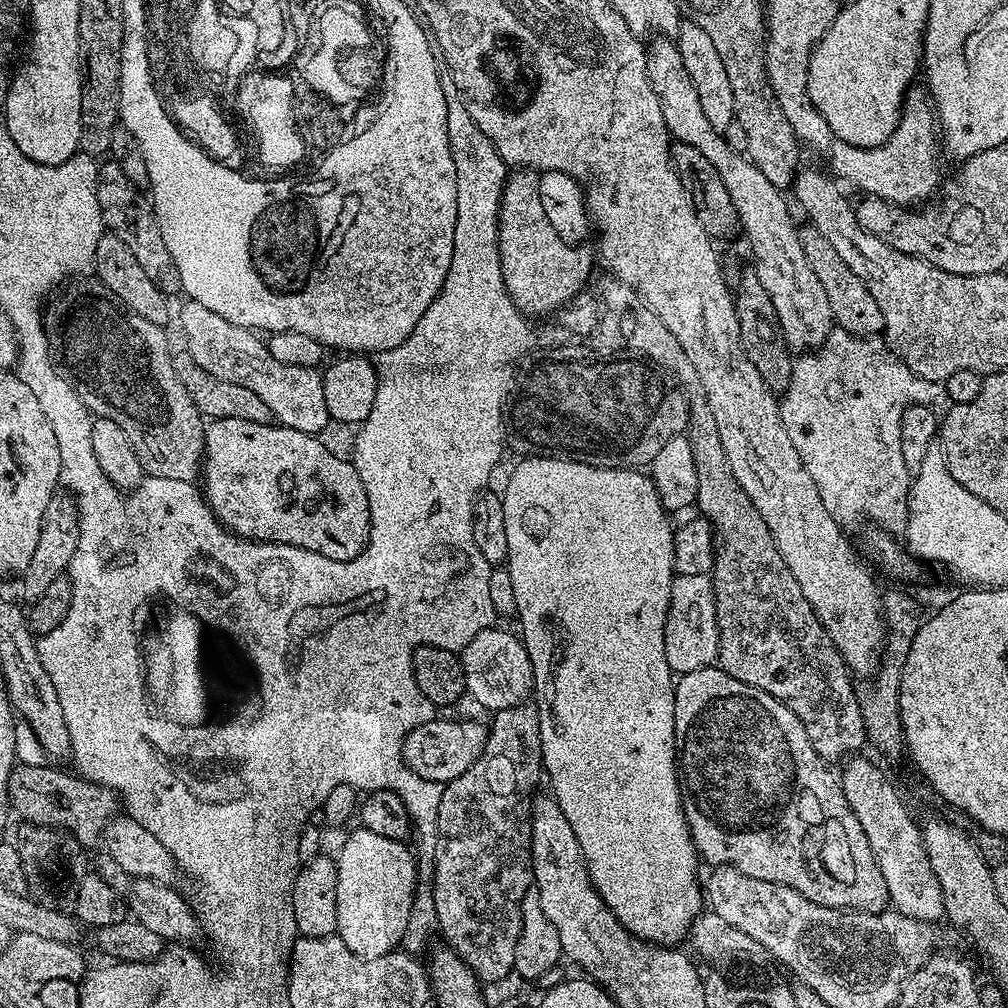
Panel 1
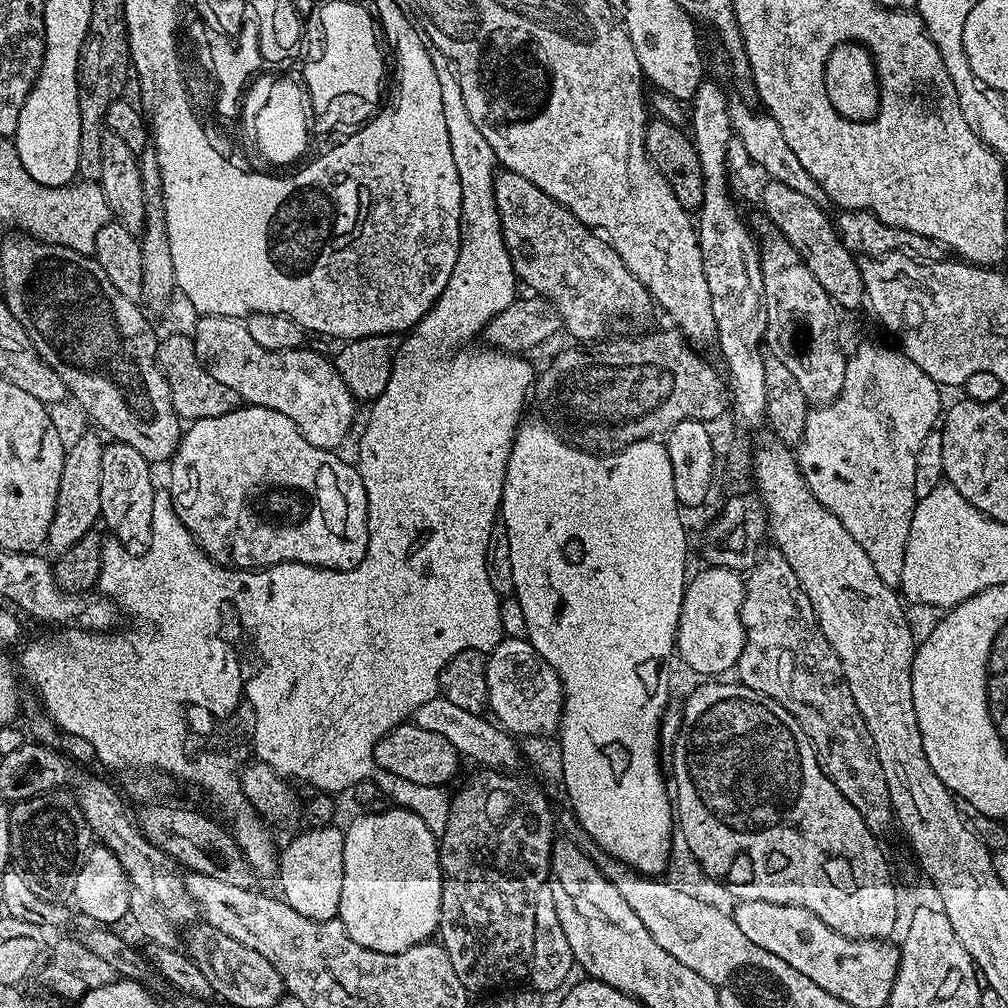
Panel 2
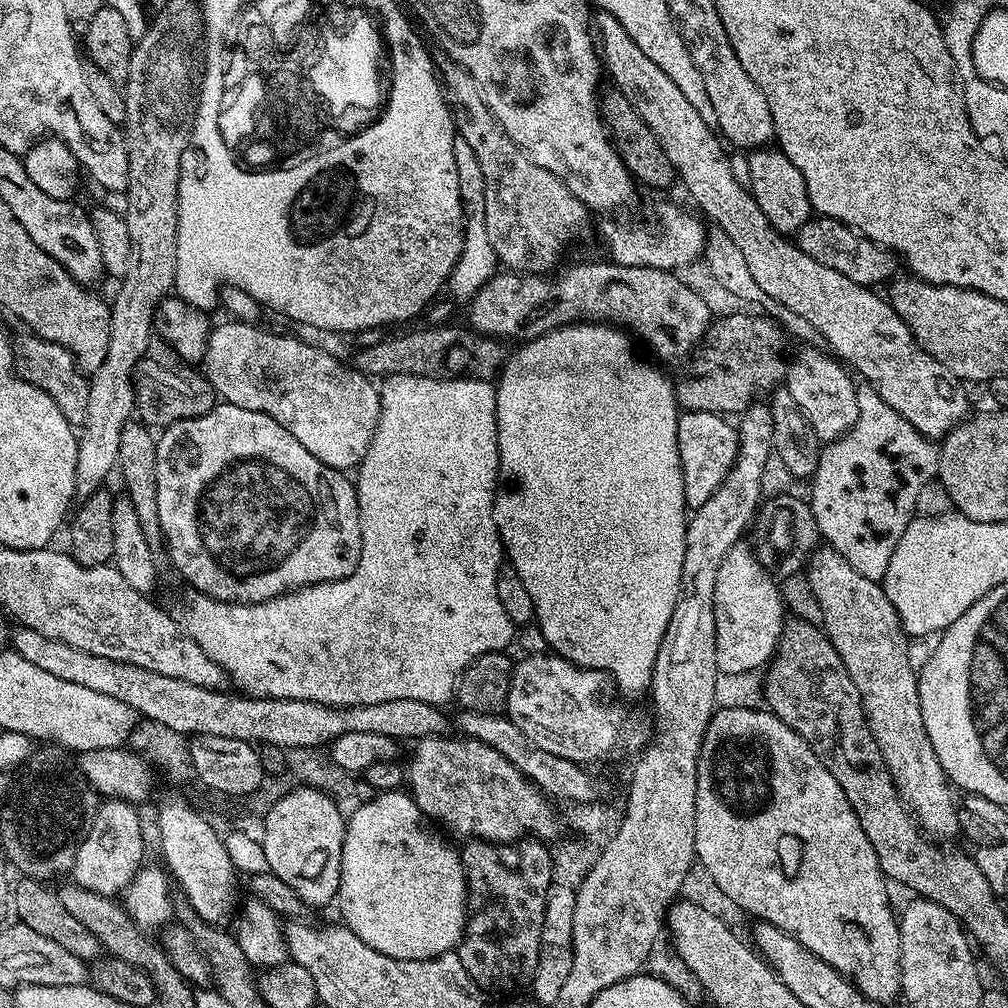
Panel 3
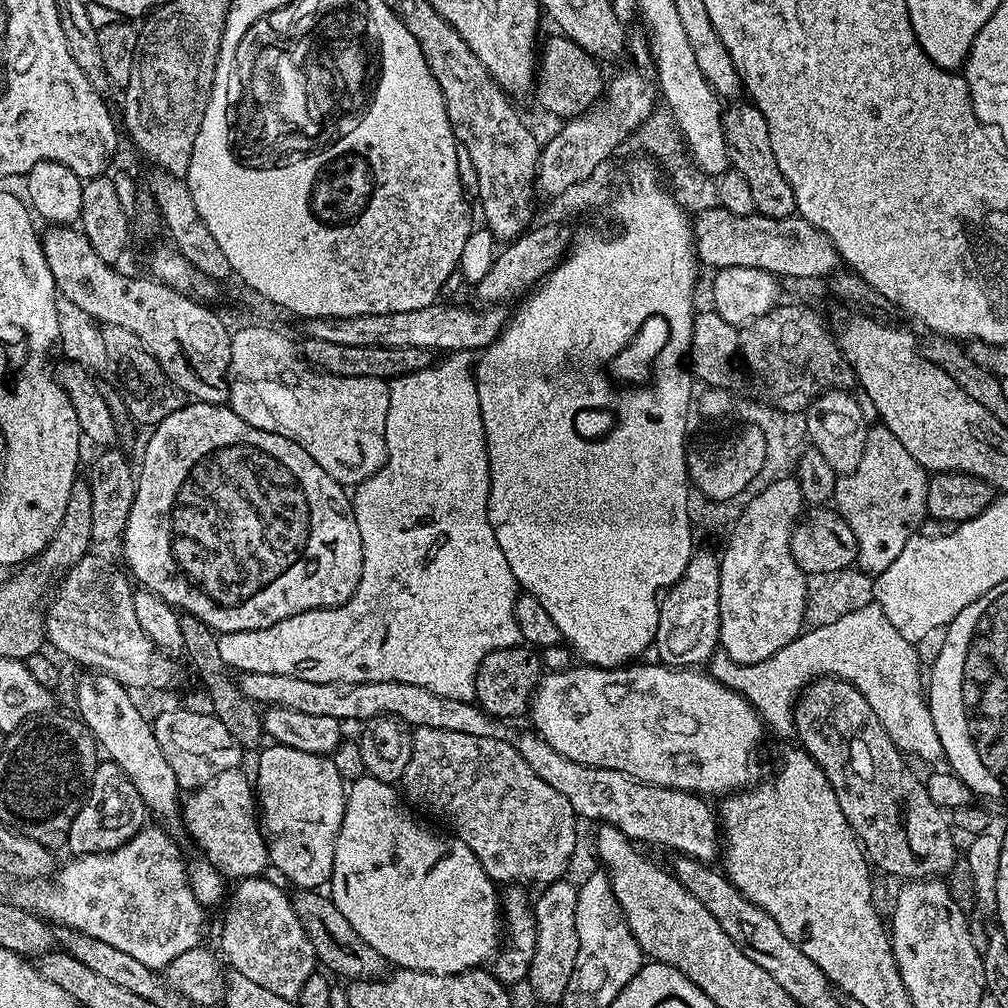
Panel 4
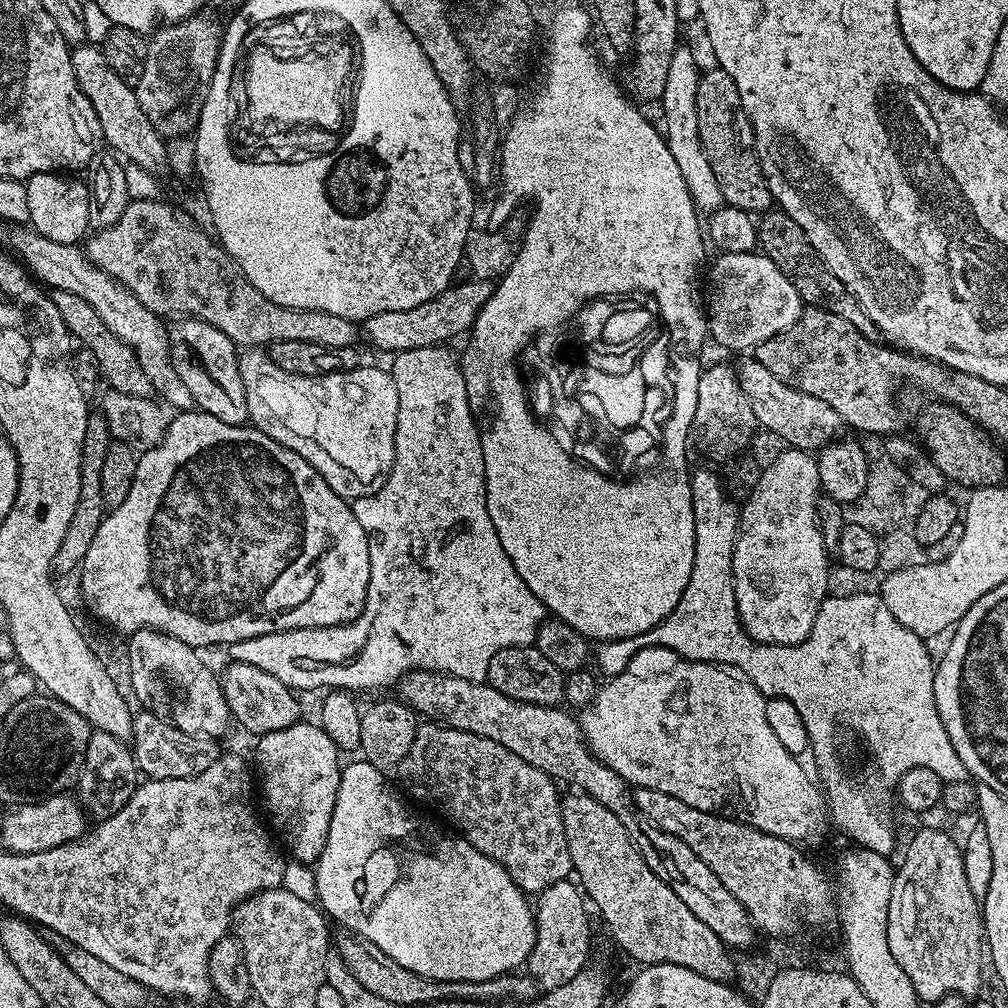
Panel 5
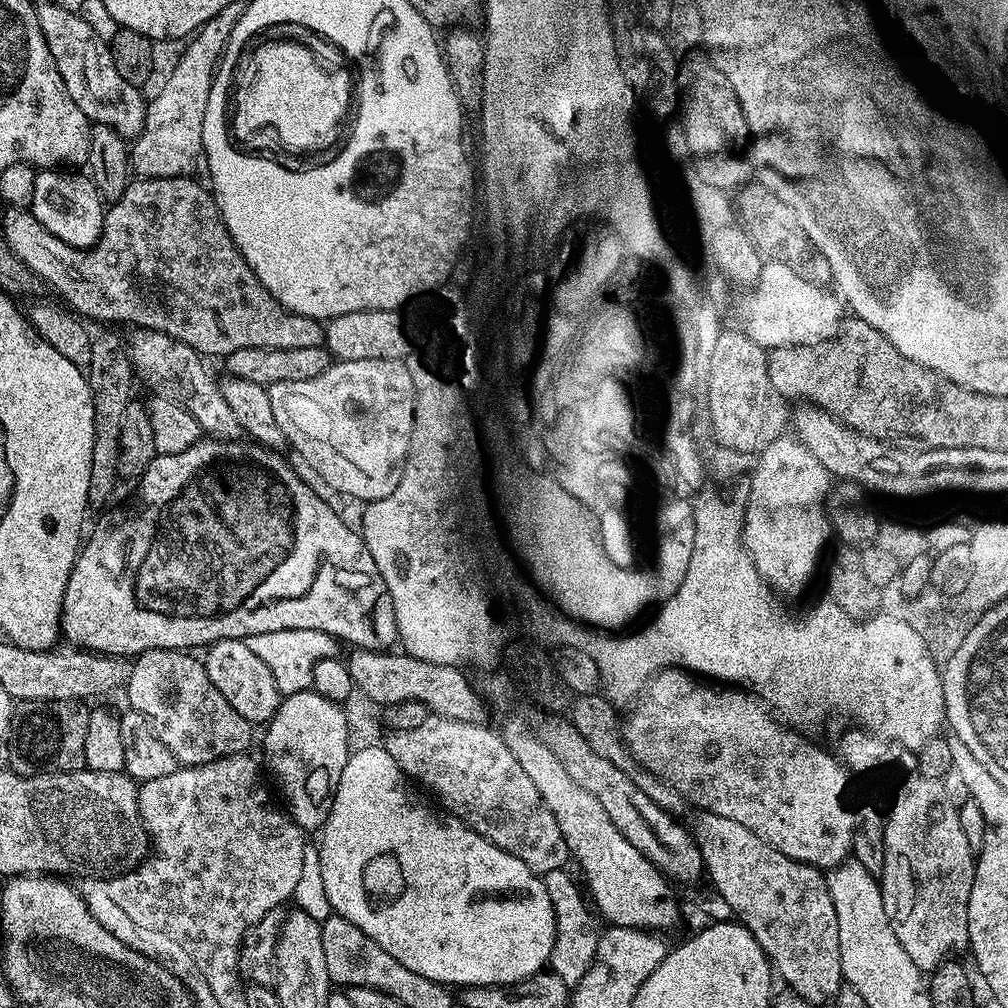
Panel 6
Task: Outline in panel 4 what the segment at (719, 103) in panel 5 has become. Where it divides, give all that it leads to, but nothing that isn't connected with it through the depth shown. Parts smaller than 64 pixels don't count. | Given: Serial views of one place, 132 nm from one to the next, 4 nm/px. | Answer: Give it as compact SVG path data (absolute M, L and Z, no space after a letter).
M740 102L729 103L722 112L724 118L724 141L728 147L729 165L734 166L735 171L744 175L746 182L750 182L750 191L754 194L754 206L759 215L791 216L796 212L794 190L790 190L790 182L786 182L786 178L782 178L782 170L778 170L778 162L774 159L774 150L770 150L770 130L766 126L766 118L758 111L755 104L751 102L738 103Z

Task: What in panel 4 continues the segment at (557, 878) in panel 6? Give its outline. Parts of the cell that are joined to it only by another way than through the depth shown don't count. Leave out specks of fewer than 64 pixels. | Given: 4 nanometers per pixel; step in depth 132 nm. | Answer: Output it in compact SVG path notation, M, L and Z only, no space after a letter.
M568 878L555 880L547 885L544 892L534 900L536 910L536 949L534 950L534 962L528 971L527 987L532 987L532 992L544 1004L559 1005L560 999L566 994L566 986L574 974L574 962L578 958L578 926L574 926L574 914L578 906L578 888L571 884Z

